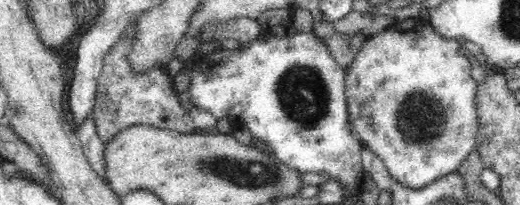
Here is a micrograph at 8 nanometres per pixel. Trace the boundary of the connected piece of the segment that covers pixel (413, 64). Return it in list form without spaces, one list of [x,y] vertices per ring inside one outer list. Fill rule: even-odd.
[[[426,17],[407,18],[402,21],[396,20],[387,30],[366,39],[354,61],[345,69],[345,96],[349,110],[349,123],[353,126],[353,135],[357,136],[362,146],[369,147],[381,160],[383,160],[388,173],[402,185],[418,189],[426,187],[429,183],[435,182],[443,175],[457,171],[462,162],[477,149],[476,133],[478,125],[475,123],[476,113],[474,99],[478,93],[478,82],[470,75],[472,71],[471,58],[463,51],[462,42],[459,40],[444,39],[439,36]]]

